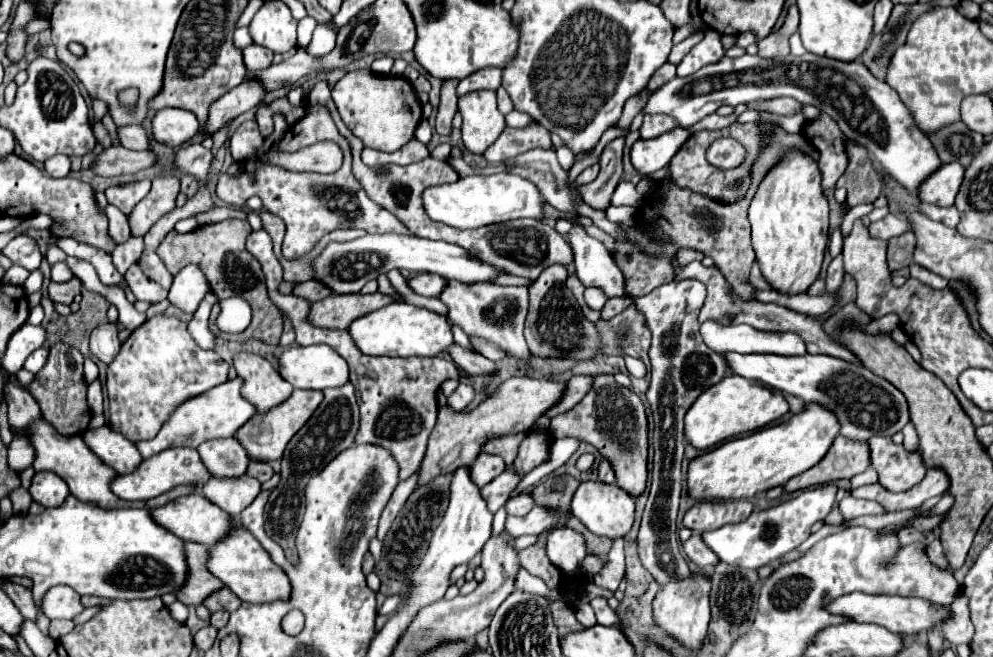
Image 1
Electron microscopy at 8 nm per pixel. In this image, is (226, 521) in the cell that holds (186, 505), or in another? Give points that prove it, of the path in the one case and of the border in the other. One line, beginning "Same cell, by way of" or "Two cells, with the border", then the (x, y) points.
Same cell, by way of (203, 517)

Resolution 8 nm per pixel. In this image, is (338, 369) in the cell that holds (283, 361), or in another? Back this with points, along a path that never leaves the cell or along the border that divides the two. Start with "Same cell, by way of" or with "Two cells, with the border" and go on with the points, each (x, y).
Same cell, by way of (337, 367)

